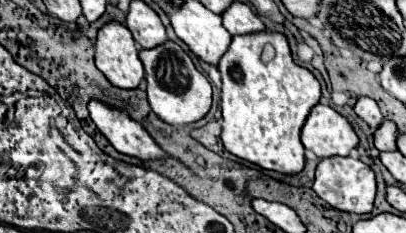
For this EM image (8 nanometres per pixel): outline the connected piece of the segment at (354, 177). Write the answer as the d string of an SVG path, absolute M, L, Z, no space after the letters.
M335 155L335 157L321 159L317 165L317 171L315 171L313 189L331 207L335 207L339 211L359 213L359 215L367 215L373 209L373 199L375 199L375 191L377 191L373 169L367 163L363 163L361 159L355 159L351 155L347 155L347 157Z

